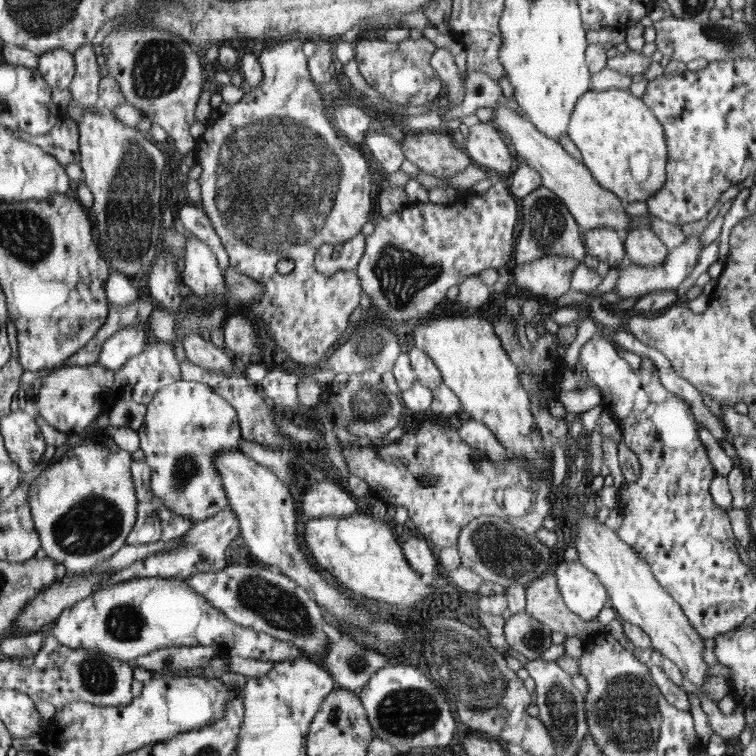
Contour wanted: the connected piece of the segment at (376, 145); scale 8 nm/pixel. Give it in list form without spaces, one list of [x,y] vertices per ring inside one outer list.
[[[382,130],[368,131],[361,147],[366,148],[367,152],[382,164],[382,168],[389,175],[398,171],[406,159],[401,142]]]

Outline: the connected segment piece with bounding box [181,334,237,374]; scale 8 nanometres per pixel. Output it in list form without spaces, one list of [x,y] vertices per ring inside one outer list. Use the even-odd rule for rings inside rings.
[[[185,334],[181,338],[187,359],[201,368],[215,372],[223,370],[231,374],[236,358],[230,358],[224,349],[216,348],[211,342],[206,342],[199,334]]]

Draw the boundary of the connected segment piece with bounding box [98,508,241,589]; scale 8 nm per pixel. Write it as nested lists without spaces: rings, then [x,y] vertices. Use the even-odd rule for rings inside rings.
[[[222,509],[220,513],[216,513],[213,517],[195,523],[188,533],[181,536],[182,545],[166,551],[166,553],[152,554],[145,559],[140,559],[135,563],[123,568],[122,571],[116,572],[108,581],[98,586],[99,589],[106,589],[116,583],[121,583],[131,579],[142,579],[149,577],[161,577],[166,579],[179,579],[185,581],[190,576],[199,573],[218,573],[226,568],[226,558],[224,558],[224,550],[230,544],[230,541],[240,534],[240,522],[238,516],[234,514],[234,510]]]

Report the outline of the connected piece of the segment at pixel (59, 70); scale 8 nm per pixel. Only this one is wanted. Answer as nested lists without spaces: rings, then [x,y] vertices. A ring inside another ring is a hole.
[[[50,50],[39,56],[38,68],[46,82],[56,90],[64,91],[73,82],[76,59],[68,50]]]

